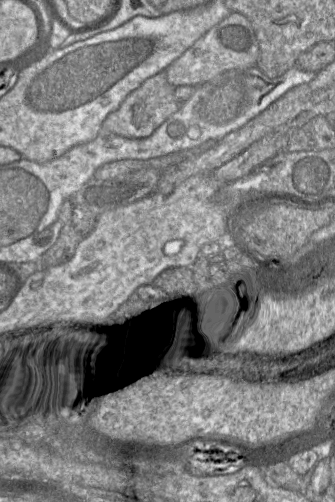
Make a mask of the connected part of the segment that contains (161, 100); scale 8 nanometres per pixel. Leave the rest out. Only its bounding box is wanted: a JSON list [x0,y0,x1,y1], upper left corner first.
[102,72,180,139]

